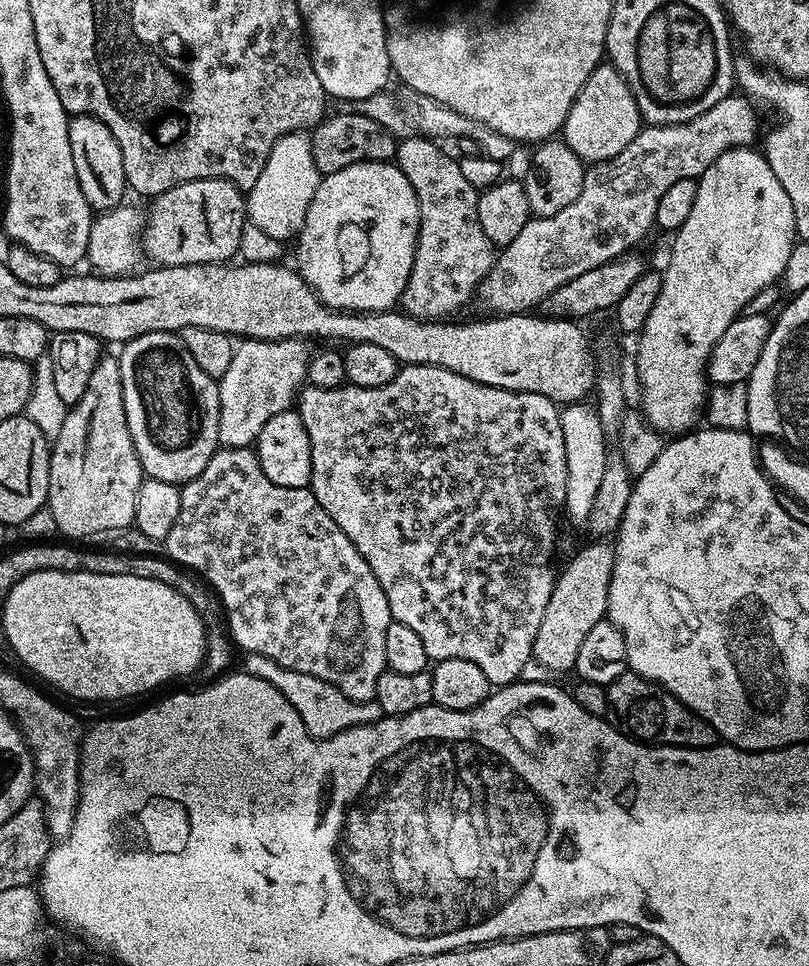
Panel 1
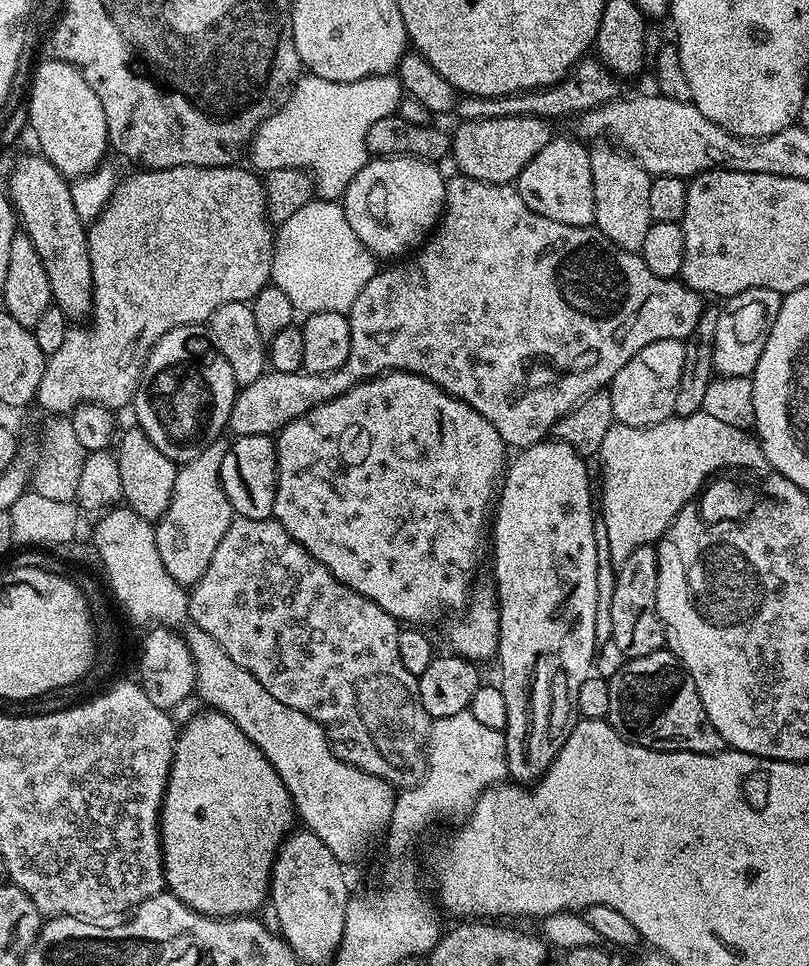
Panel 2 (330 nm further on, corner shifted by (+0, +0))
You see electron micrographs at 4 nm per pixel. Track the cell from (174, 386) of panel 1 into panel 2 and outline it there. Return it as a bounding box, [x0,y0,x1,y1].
[131,324,237,462]

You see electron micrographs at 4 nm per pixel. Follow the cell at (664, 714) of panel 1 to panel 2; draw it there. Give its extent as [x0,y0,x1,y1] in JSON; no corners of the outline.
[606,650,725,754]

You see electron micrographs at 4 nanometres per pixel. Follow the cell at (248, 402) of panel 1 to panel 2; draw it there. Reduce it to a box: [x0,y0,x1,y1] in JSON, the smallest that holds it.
[154,439,234,586]

